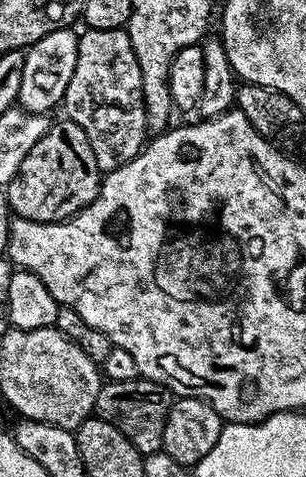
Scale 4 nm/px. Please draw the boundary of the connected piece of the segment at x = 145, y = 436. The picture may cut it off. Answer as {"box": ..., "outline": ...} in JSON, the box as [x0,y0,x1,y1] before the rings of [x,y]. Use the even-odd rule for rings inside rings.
{"box":[94,377,175,457],"outline":[[[139,377],[132,381],[103,382],[94,409],[97,418],[108,421],[108,425],[116,425],[116,429],[120,429],[120,433],[124,433],[145,457],[162,451],[164,425],[174,400],[175,396],[164,385]]]}

